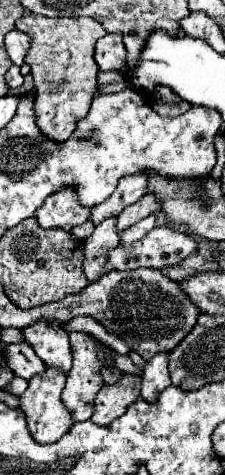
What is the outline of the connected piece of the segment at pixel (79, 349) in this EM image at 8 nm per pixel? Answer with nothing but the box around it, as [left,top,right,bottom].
[63,332,143,422]

